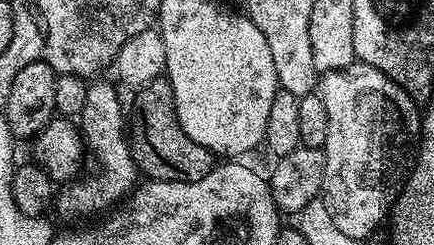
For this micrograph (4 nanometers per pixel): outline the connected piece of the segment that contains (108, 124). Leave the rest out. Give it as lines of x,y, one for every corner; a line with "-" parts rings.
99,77
88,82
87,100
77,116
82,142
90,158
91,155
95,158
95,168
87,176
84,174
68,182
60,190
64,191
59,196
58,194
54,196
55,203
53,199
53,211
55,207
56,213
67,222
67,225
75,225
80,221
87,221
110,212
116,205
122,204
137,186
137,178
135,179
137,168
134,157
131,156
131,144
125,134
125,103
123,107
118,93
115,92
116,84
114,82
111,84
109,80
103,78

